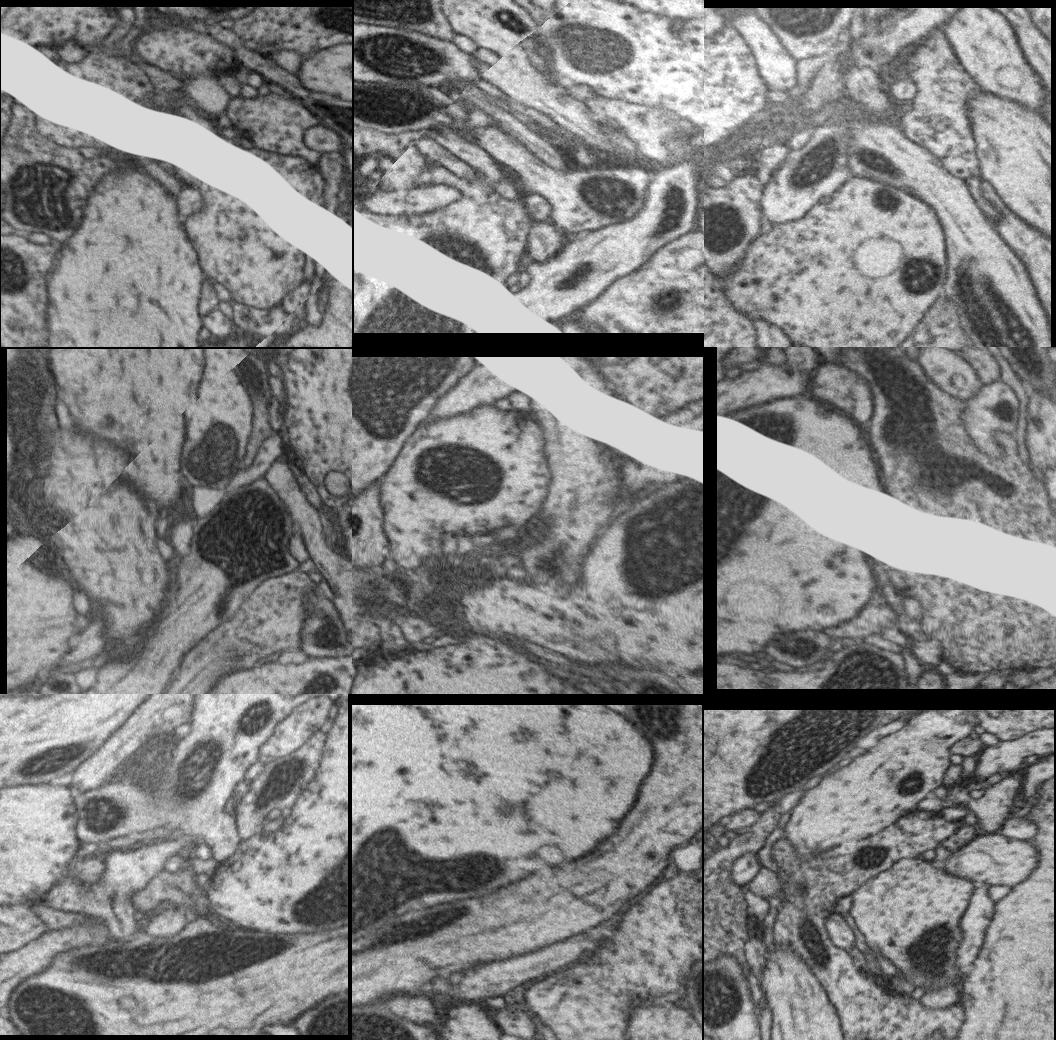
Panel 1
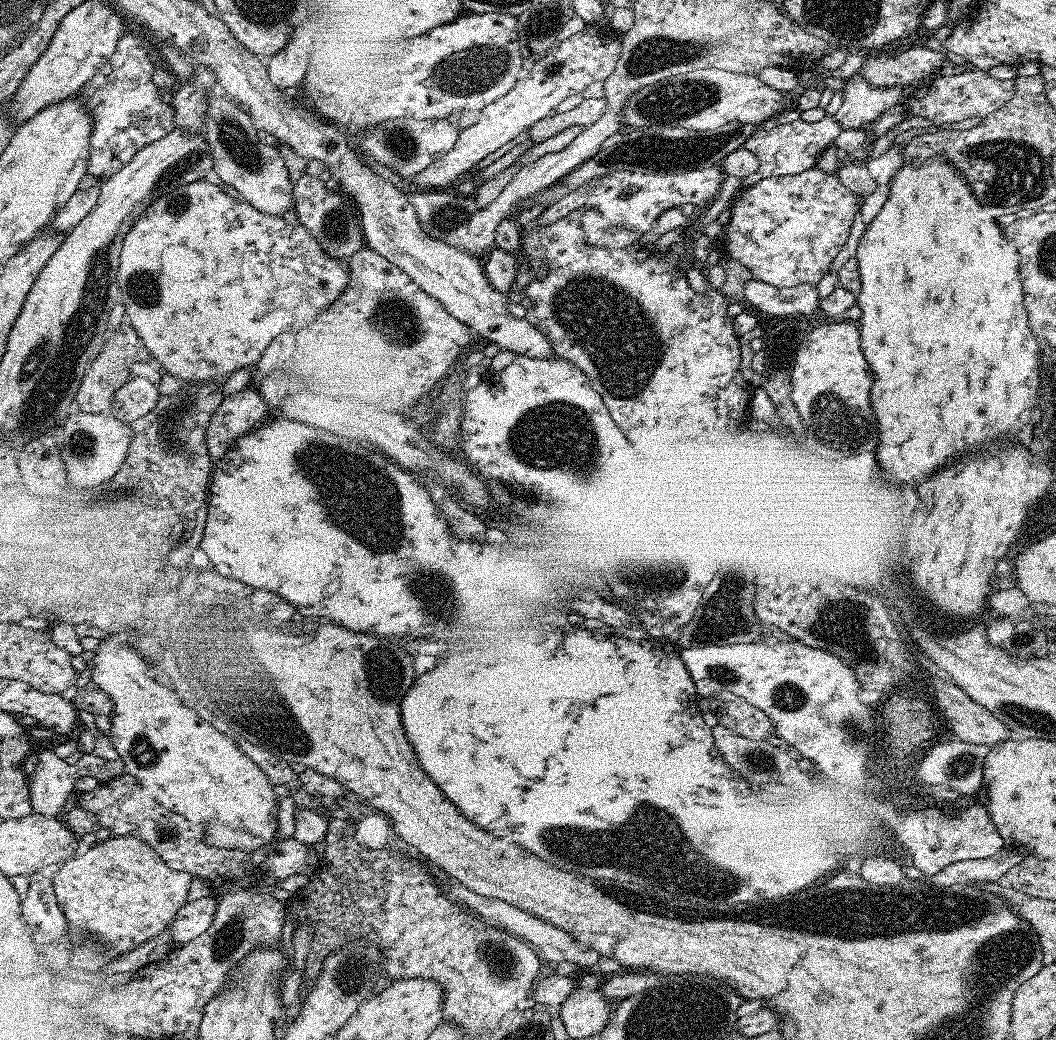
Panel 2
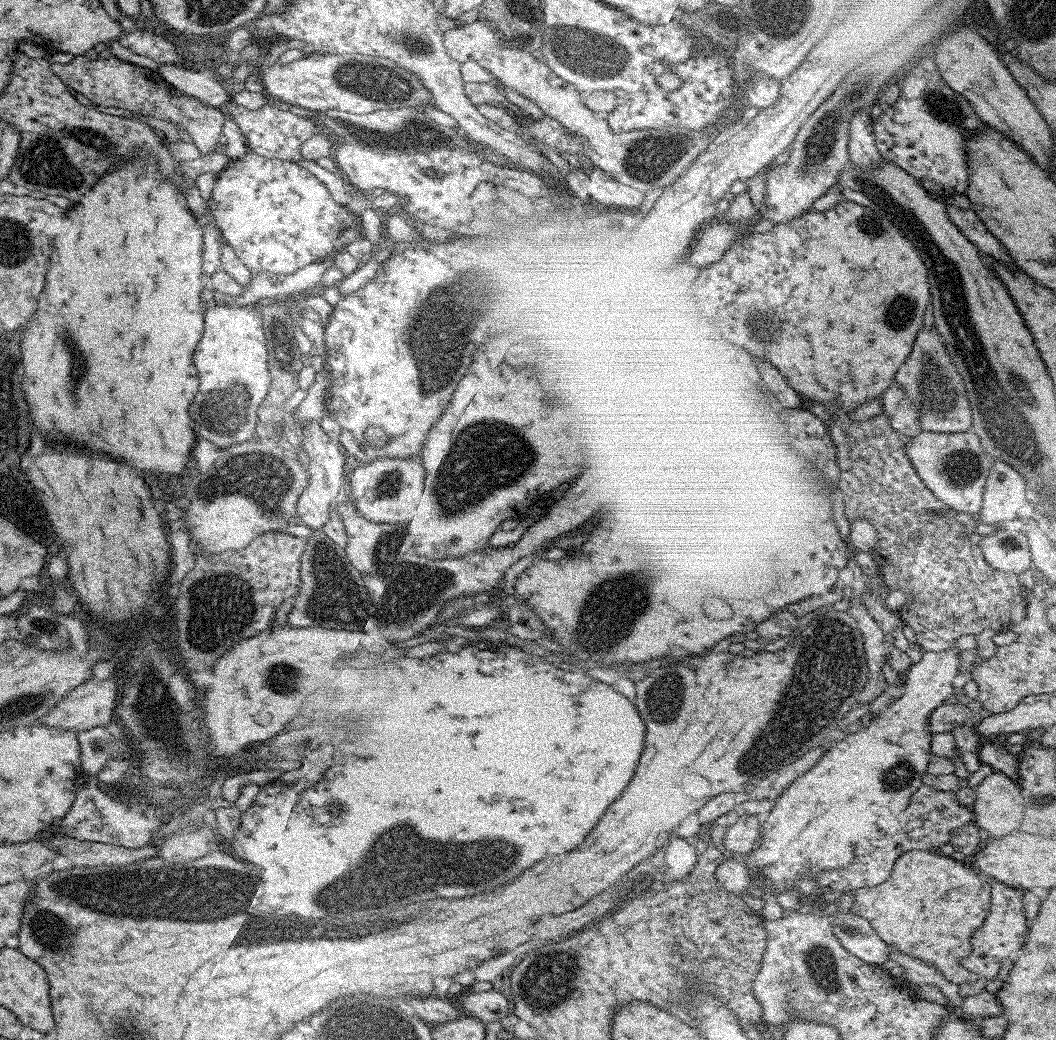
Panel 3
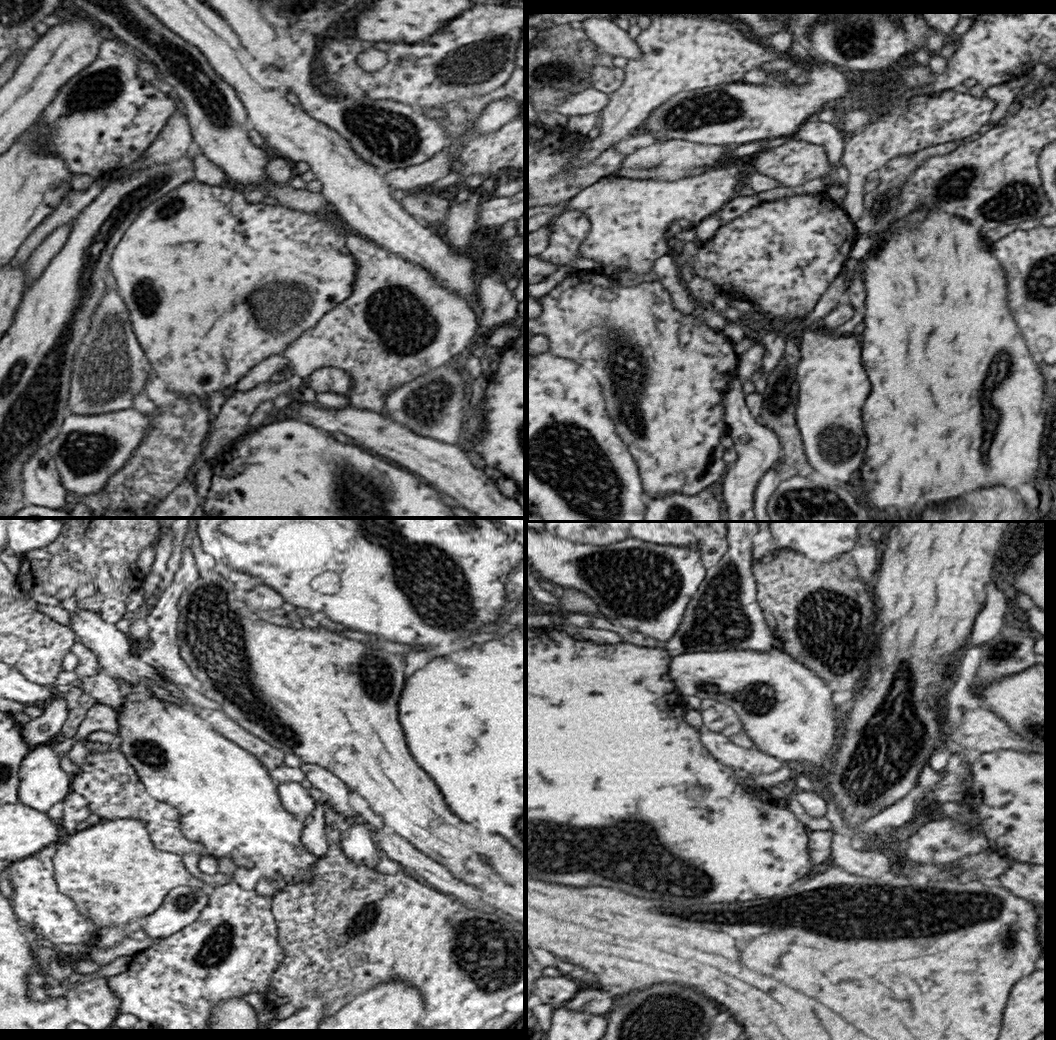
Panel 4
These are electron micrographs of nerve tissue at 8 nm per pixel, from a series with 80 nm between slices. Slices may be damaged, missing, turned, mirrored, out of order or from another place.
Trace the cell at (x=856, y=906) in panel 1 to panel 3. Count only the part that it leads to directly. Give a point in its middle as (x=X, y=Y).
(x=928, y=907)

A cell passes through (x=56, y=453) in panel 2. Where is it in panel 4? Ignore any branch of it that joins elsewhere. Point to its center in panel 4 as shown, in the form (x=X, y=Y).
(x=44, y=485)

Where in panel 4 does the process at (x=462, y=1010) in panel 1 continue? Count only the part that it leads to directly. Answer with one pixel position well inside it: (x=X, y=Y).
(x=569, y=1031)

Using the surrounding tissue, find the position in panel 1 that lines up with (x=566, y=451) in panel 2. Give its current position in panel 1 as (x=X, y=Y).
(x=440, y=488)

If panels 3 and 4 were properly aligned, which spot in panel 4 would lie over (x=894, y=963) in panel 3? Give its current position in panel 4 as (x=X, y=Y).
(x=147, y=934)

